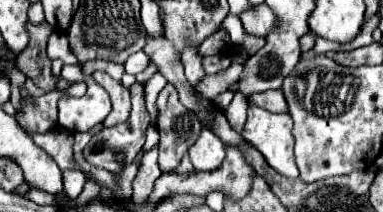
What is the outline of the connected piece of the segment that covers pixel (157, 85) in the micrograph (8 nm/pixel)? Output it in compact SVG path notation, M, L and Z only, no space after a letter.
M157 70L149 82L145 84L145 94L147 94L147 110L149 110L149 116L151 116L151 124L155 126L157 124L157 96L159 92L163 90L163 86L167 84L167 78Z

